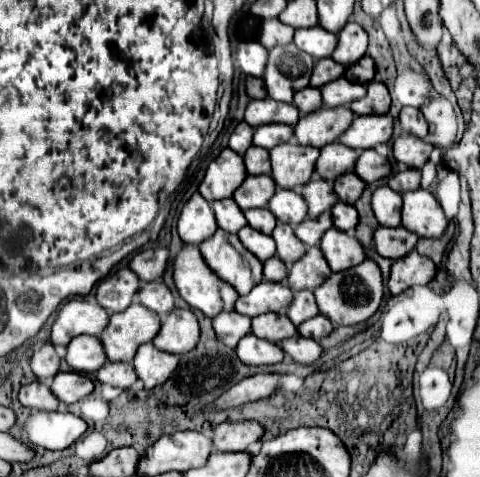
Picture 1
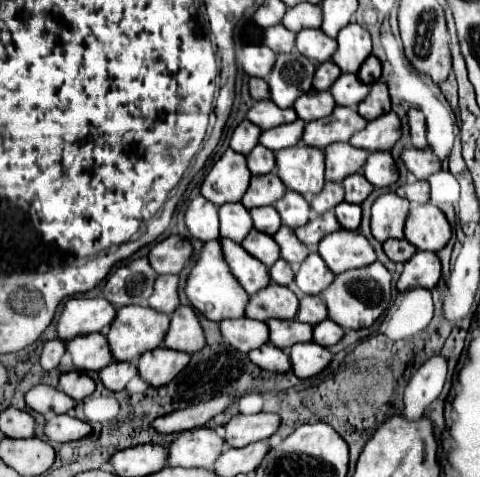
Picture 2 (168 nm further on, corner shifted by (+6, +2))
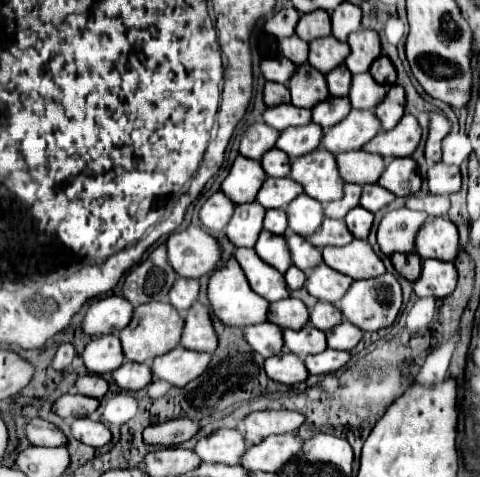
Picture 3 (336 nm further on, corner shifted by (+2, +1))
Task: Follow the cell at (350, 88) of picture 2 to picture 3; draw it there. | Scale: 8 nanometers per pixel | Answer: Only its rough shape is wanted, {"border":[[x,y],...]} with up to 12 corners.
{"border":[[371,73],[353,75],[349,99],[355,109],[373,109],[387,87]]}

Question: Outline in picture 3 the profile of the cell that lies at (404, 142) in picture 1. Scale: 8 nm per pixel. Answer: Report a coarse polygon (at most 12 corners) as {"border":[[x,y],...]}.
{"border":[[433,163],[427,171],[431,195],[461,189],[457,165]]}

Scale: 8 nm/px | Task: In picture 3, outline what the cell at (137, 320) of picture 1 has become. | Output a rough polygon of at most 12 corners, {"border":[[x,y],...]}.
{"border":[[171,303],[137,307],[119,333],[125,357],[153,361],[179,345],[185,319]]}

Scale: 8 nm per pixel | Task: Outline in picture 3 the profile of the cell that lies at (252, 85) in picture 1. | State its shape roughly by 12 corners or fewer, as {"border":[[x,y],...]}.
{"border":[[265,83],[267,107],[291,103],[289,89],[281,83]]}

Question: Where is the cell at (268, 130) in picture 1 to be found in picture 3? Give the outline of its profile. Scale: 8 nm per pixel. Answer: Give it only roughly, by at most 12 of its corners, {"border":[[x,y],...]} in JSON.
{"border":[[317,123],[281,131],[277,147],[291,159],[321,147]]}

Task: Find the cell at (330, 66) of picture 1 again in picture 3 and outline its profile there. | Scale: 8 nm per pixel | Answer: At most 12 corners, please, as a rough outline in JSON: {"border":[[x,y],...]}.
{"border":[[339,65],[327,75],[329,93],[347,97],[351,73]]}

